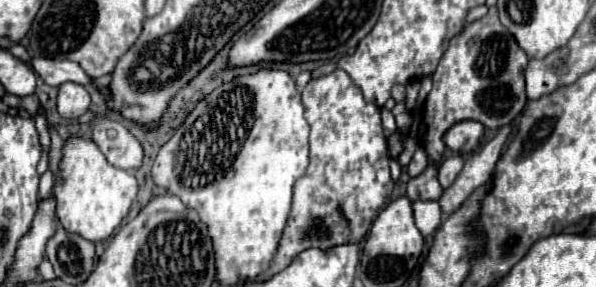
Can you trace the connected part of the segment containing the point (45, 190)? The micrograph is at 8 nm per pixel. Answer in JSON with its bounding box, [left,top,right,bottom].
[39,170,55,198]

